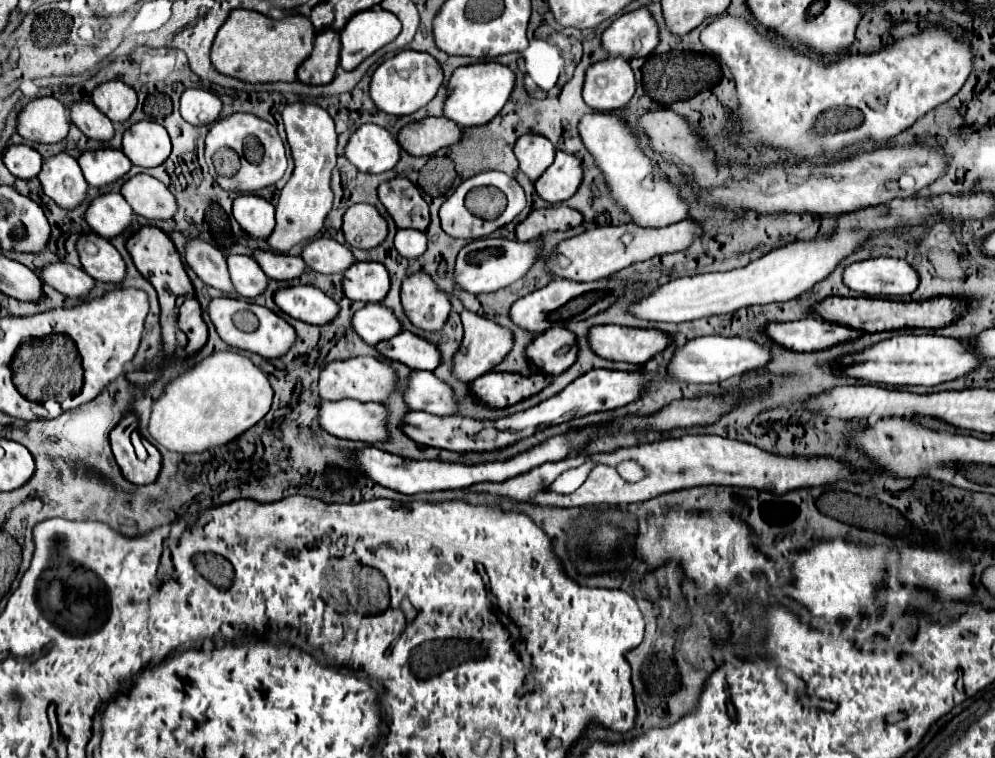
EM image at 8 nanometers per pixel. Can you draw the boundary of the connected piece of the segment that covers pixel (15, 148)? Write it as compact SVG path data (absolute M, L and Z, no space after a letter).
M10 145L4 153L4 165L18 179L30 179L40 173L42 155L28 145Z

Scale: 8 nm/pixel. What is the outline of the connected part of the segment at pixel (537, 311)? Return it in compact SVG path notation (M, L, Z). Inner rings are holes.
M552 279L544 289L538 289L522 299L518 299L510 307L510 319L516 327L526 329L534 335L544 333L550 329L548 315L568 303L574 297L580 297L590 291L604 291L604 289L622 289L622 283L612 279L592 281L592 283L572 283L568 279Z

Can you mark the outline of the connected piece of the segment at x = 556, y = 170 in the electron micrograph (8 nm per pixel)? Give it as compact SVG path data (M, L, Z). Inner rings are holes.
M556 151L554 163L544 171L544 175L534 183L540 199L548 203L562 203L570 199L582 181L580 161L574 155Z

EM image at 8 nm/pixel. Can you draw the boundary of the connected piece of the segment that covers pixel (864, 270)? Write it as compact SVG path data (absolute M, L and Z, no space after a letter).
M876 257L848 265L844 285L864 297L896 297L910 295L918 287L918 275L902 259Z

